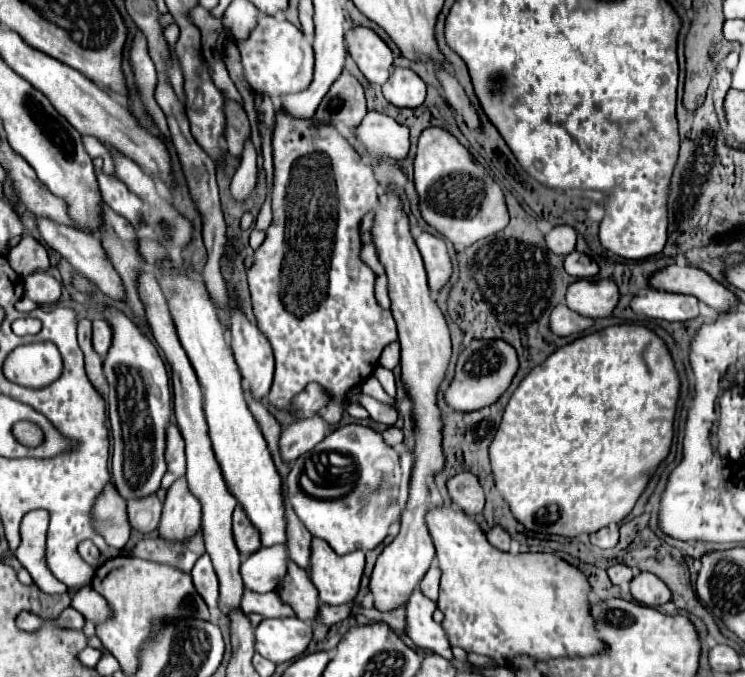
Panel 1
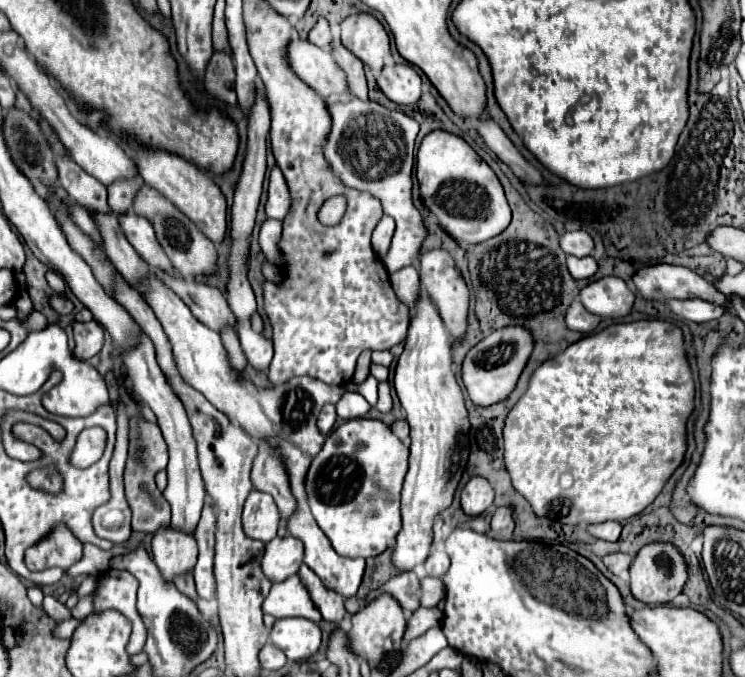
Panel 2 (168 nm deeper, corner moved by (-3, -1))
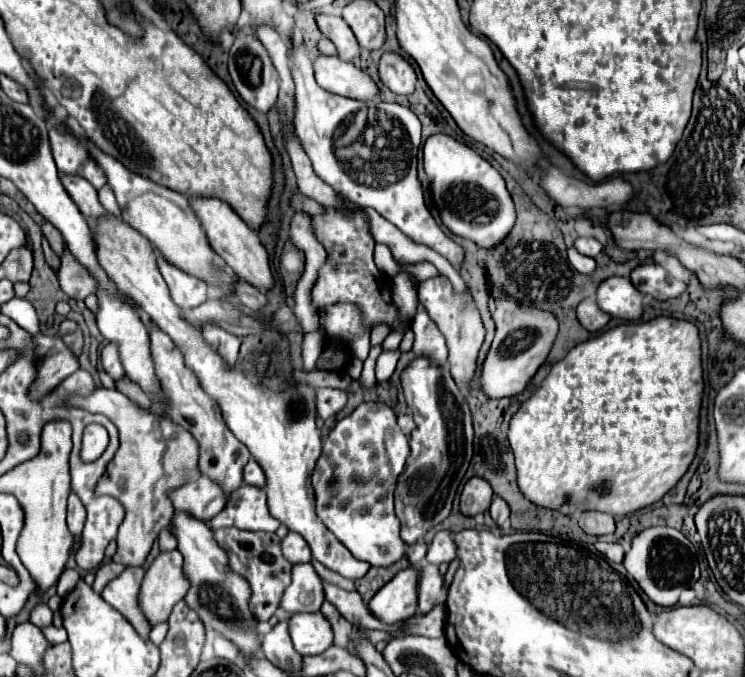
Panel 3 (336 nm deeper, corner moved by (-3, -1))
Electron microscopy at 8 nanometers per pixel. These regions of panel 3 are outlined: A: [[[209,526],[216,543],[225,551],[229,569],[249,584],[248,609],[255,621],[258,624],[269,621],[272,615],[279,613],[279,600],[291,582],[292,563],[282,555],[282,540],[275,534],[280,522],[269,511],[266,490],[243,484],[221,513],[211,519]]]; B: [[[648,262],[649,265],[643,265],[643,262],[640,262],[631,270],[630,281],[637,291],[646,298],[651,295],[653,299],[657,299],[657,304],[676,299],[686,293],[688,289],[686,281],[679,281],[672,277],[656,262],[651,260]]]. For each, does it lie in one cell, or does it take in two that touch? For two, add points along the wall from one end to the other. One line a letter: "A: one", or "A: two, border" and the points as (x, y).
A: two, border (211, 529), (234, 526), (247, 530), (261, 530), (274, 533)
B: one

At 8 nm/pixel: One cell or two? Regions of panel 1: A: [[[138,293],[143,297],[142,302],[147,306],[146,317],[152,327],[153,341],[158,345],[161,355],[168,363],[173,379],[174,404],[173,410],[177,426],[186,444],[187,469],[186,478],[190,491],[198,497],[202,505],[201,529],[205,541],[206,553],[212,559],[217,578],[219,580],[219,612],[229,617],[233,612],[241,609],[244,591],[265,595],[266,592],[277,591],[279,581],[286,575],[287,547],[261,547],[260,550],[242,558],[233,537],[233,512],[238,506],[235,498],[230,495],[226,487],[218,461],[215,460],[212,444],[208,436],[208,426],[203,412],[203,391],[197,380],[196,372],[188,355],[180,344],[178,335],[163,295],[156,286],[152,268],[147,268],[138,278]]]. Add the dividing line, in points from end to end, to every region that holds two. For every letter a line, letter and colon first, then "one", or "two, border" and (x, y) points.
A: two, border (242, 558), (238, 570), (242, 586), (245, 590)

